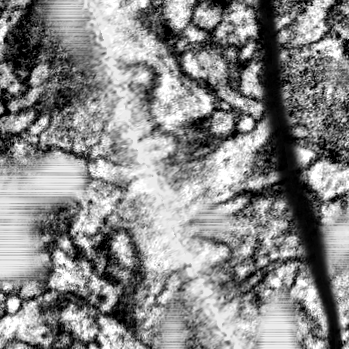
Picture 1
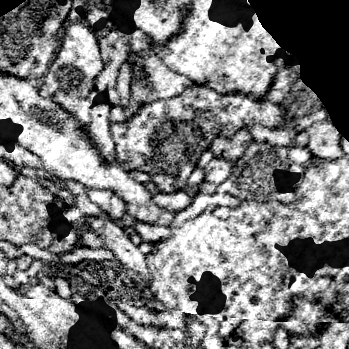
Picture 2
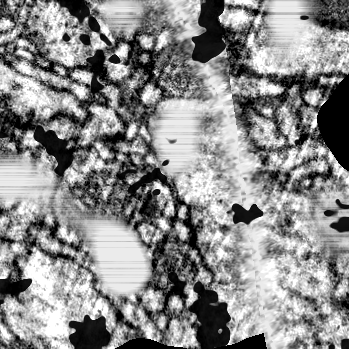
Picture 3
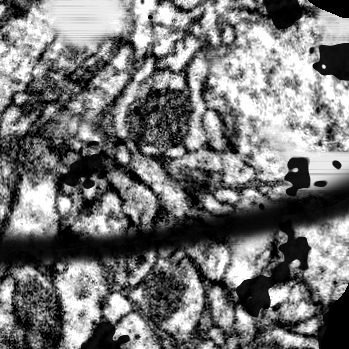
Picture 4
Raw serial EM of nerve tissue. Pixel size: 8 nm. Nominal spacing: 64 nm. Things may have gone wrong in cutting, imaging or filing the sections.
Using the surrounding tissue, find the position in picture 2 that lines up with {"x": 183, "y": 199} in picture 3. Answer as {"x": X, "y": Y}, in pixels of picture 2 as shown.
{"x": 212, "y": 219}

